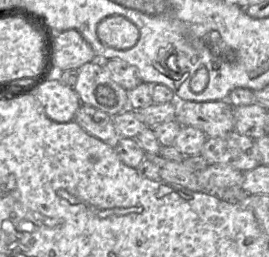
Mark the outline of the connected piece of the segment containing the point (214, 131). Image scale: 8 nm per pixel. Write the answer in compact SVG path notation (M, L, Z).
M226 100L205 102L174 101L175 119L182 126L202 130L207 137L218 137L234 130L234 107Z

